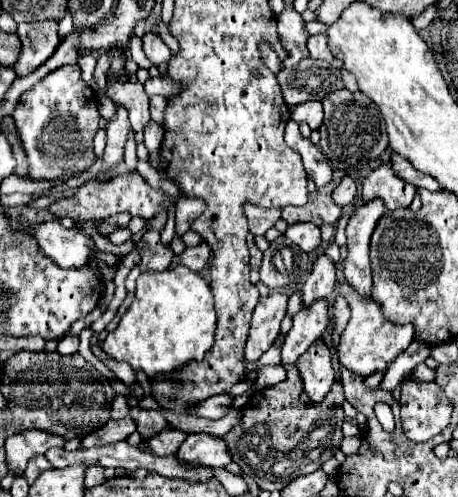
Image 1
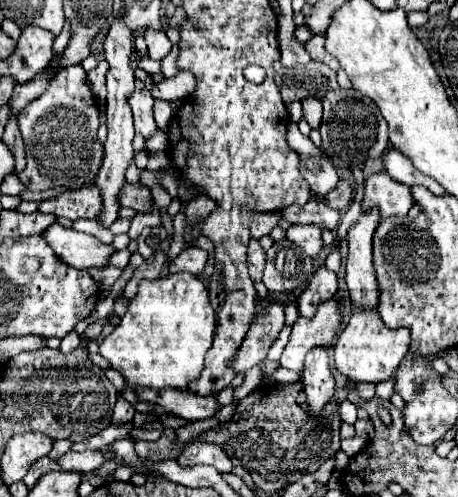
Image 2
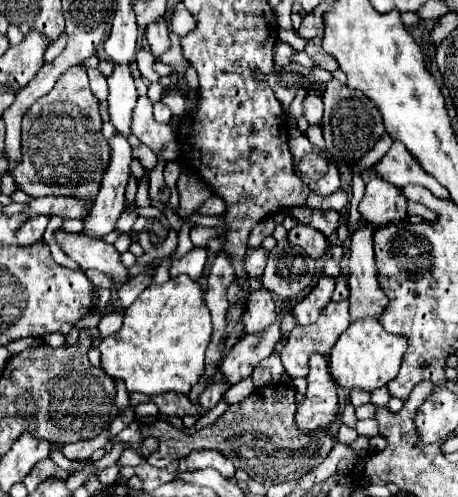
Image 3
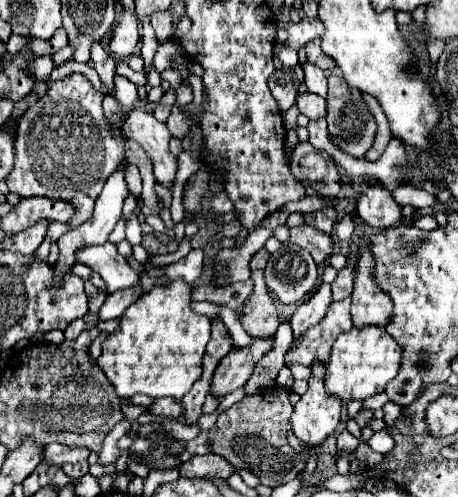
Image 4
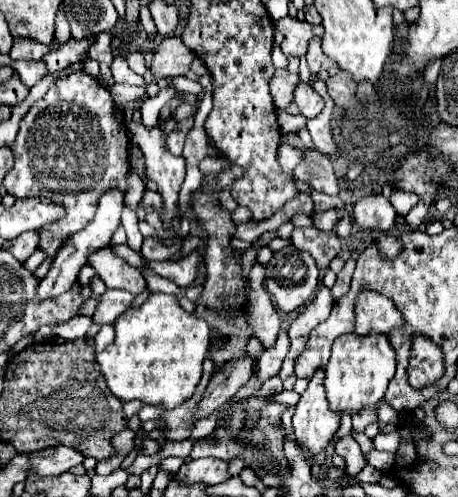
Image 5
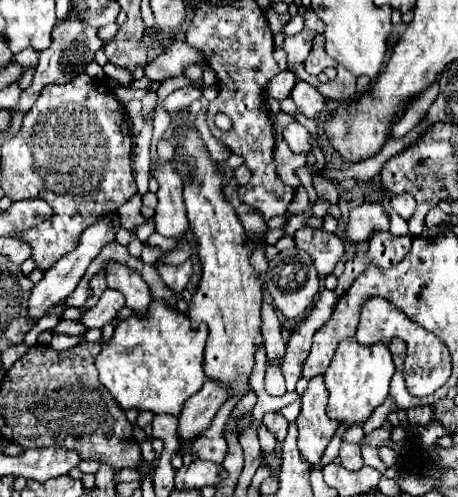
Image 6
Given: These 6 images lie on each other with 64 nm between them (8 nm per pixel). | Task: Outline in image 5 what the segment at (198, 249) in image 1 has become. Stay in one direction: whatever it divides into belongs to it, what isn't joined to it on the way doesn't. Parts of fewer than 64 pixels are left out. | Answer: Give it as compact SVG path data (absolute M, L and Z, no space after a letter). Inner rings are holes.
M192 252L190 256L174 262L174 260L167 261L148 261L146 260L149 268L152 268L154 274L172 280L176 286L186 288L192 284L192 280L196 278L198 272L198 254Z

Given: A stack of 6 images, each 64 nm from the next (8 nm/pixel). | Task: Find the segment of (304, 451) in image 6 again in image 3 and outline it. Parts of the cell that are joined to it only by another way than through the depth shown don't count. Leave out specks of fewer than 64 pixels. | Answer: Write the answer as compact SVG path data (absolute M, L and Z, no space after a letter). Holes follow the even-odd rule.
M320 354L310 358L308 390L296 410L296 426L300 432L326 430L338 418L338 394L336 384L328 372L328 360Z

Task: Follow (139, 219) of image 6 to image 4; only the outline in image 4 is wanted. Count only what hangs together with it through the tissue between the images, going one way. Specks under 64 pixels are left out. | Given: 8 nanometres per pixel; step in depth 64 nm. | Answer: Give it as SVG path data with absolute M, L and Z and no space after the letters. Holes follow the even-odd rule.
M128 164L126 166L126 184L128 184L128 190L130 194L140 200L140 194L142 194L142 180L140 180L140 172L134 164Z

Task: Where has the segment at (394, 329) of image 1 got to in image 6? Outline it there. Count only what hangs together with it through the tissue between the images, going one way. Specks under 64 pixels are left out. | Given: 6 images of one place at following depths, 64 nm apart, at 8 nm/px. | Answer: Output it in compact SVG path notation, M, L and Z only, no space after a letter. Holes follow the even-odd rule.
M354 338L340 342L330 362L330 368L324 374L326 390L330 394L328 418L338 420L344 426L364 424L372 416L372 412L388 398L392 374L394 374L394 364L386 344L360 346Z

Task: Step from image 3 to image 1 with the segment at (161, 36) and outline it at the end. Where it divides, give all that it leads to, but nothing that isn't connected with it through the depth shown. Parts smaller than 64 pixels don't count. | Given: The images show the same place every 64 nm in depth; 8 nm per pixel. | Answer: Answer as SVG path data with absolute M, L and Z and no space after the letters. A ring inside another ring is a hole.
M146 32L144 38L142 38L142 42L144 42L144 52L146 52L146 56L148 56L156 66L162 64L162 62L168 62L168 60L172 58L170 48L164 44L164 40L160 38L160 34L156 34L156 32Z

